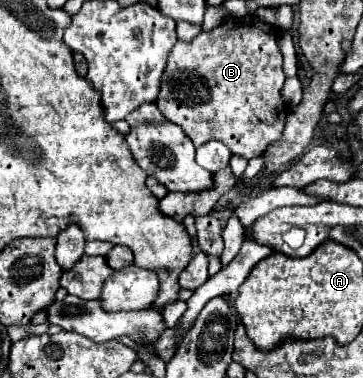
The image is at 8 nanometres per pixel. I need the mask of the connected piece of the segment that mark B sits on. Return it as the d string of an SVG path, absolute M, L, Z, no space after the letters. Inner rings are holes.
M256 16L226 18L220 26L200 32L192 42L176 42L160 78L160 94L156 104L166 120L178 124L190 136L196 148L208 140L220 140L230 148L232 154L250 160L262 156L270 144L282 138L288 114L288 106L280 94L282 86L284 72L282 52L278 48L278 30Z

